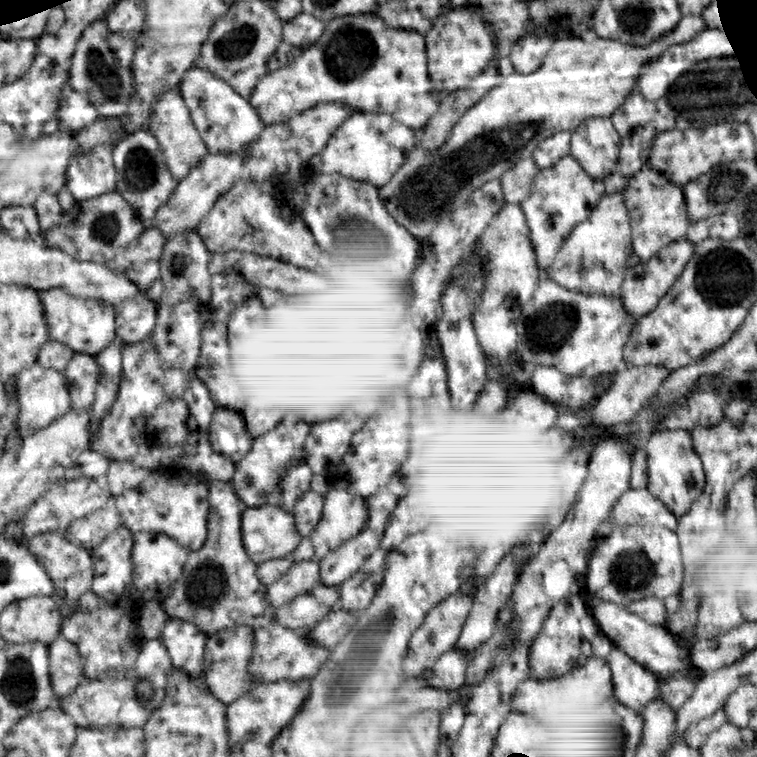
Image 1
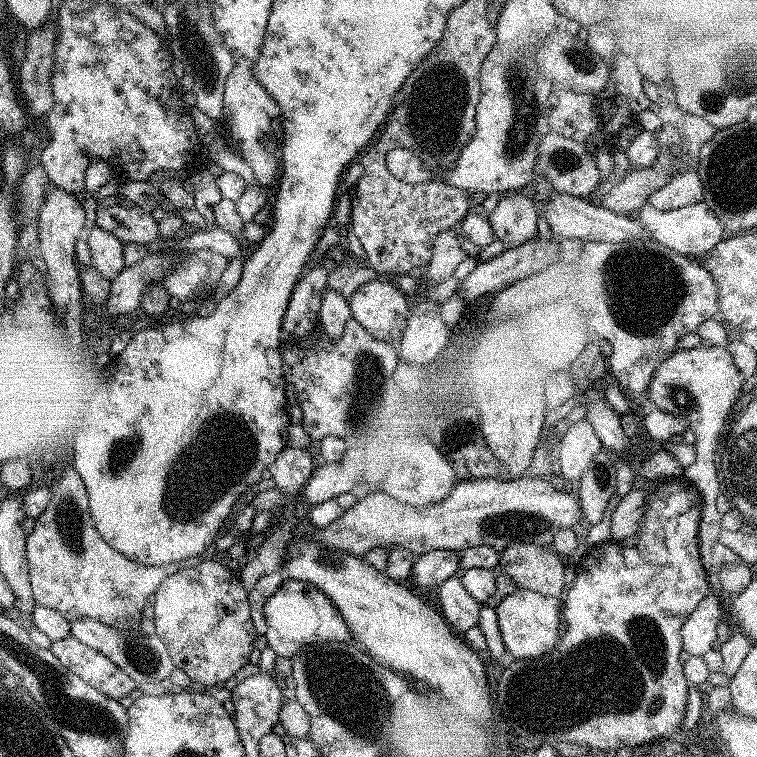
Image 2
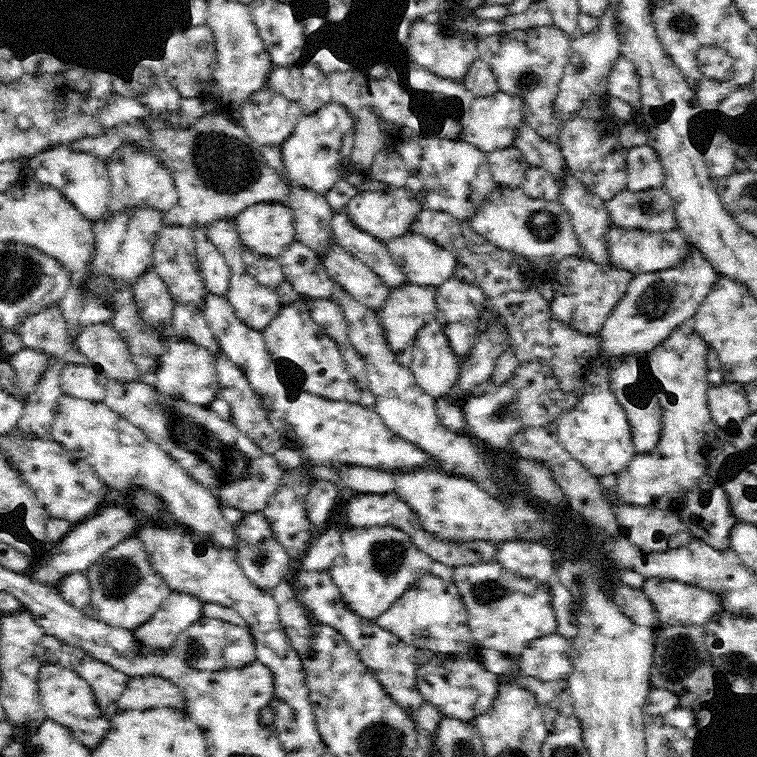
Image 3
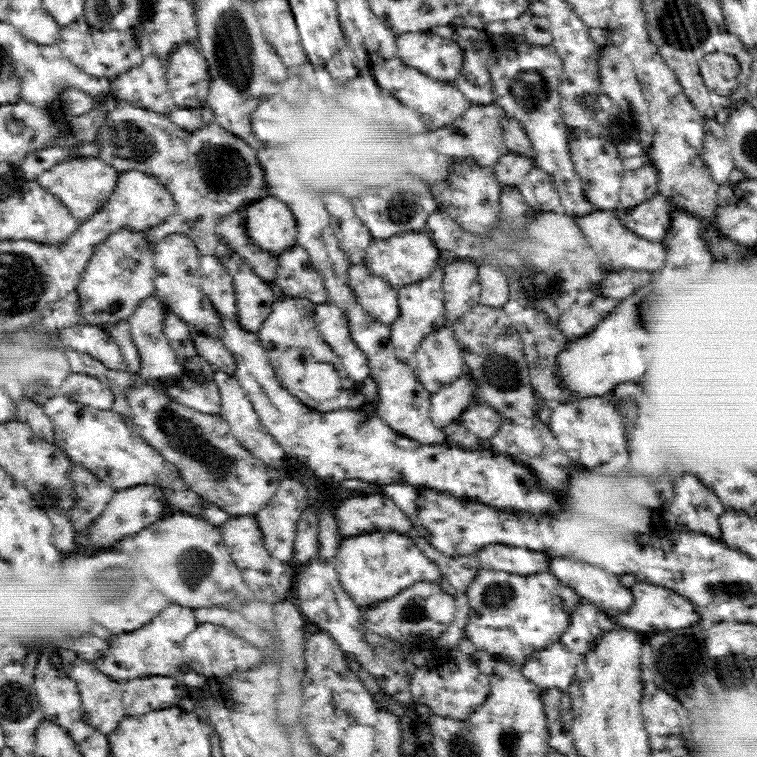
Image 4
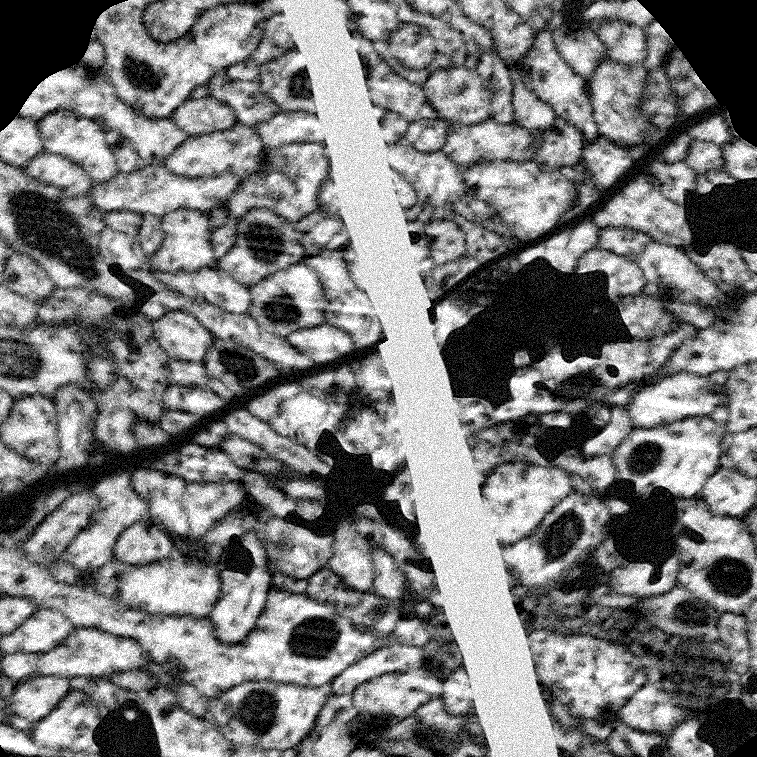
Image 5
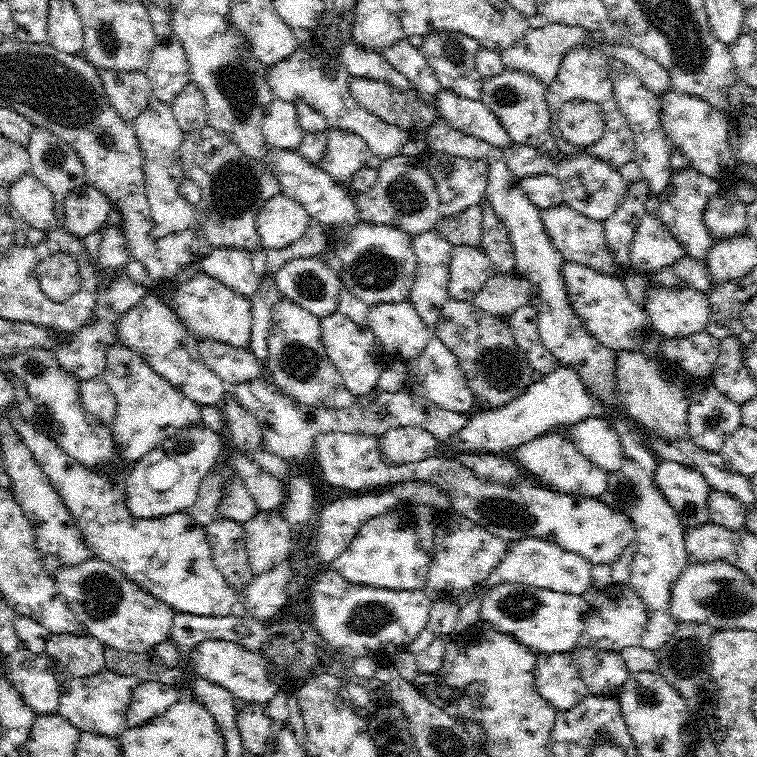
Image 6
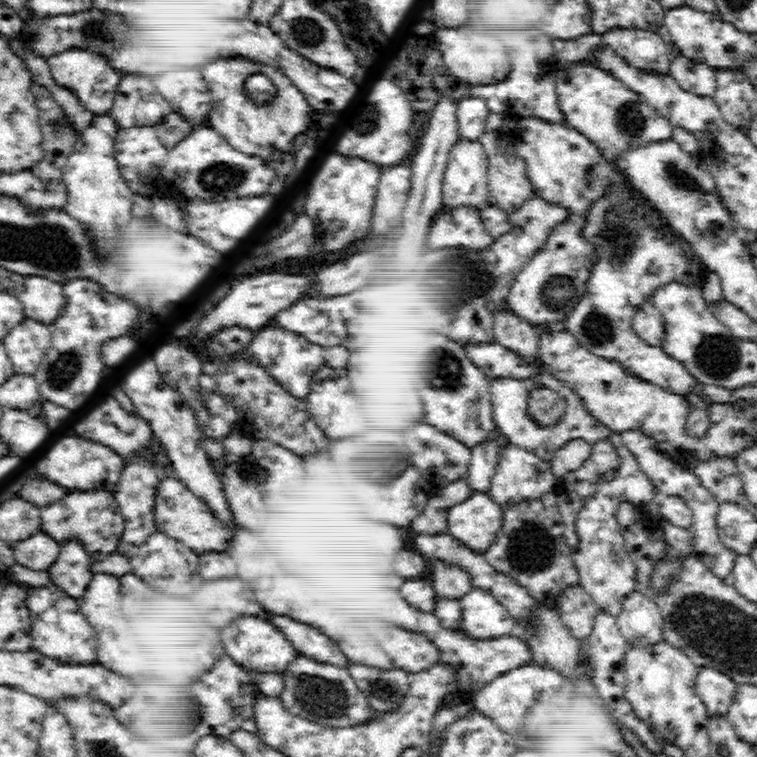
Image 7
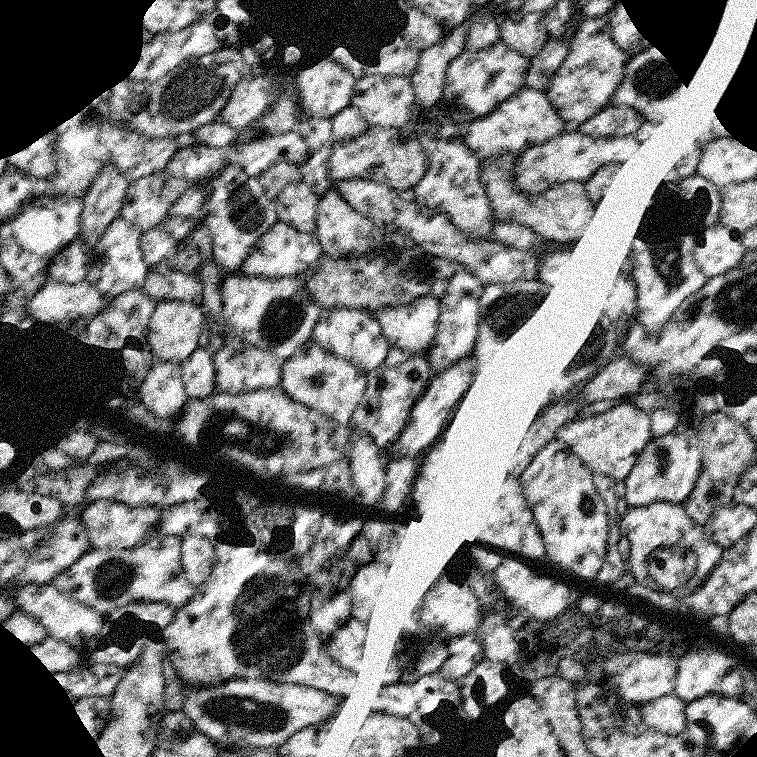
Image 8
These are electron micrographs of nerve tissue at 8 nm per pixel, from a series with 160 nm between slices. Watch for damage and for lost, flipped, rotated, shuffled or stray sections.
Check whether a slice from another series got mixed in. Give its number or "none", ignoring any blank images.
2

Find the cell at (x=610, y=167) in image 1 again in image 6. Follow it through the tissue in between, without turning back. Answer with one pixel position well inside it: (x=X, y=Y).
(x=557, y=677)

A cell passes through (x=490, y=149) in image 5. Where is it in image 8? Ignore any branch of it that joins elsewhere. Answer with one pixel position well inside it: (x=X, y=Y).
(x=395, y=156)

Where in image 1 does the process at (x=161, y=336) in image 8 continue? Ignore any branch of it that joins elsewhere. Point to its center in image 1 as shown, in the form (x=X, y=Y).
(x=267, y=532)

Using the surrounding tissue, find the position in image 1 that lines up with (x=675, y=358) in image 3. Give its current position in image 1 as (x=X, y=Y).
(x=280, y=98)

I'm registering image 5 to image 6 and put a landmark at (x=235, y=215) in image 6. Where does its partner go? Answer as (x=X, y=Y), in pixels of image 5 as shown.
(x=146, y=352)

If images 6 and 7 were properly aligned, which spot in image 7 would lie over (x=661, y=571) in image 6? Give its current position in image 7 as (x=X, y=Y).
(x=97, y=221)

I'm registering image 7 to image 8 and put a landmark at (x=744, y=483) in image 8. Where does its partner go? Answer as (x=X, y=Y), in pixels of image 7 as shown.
(x=152, y=102)

